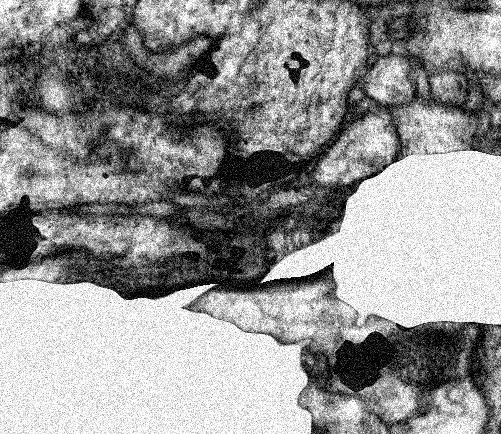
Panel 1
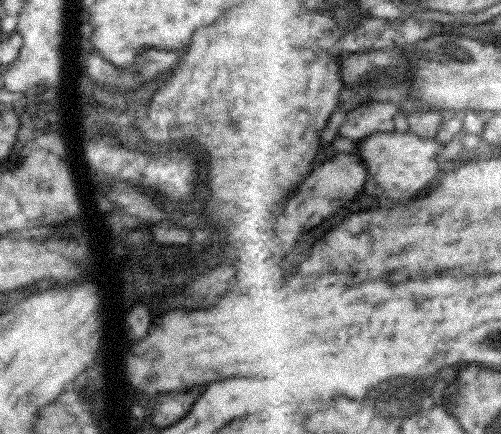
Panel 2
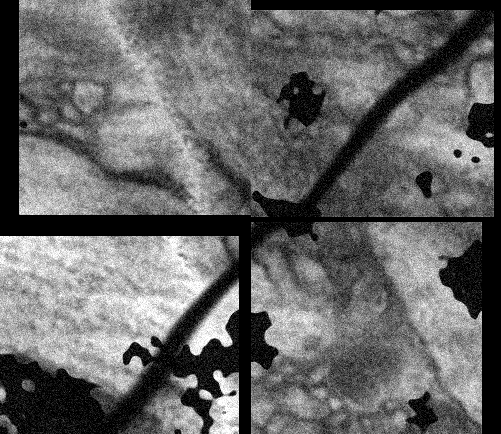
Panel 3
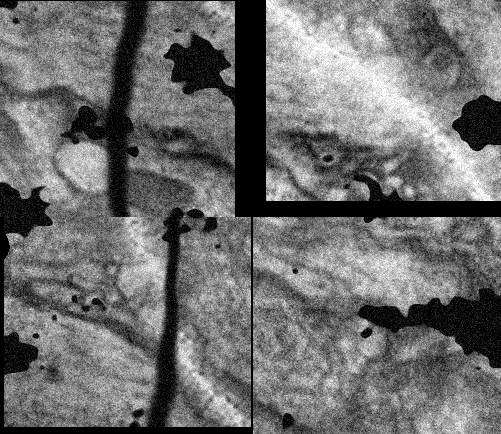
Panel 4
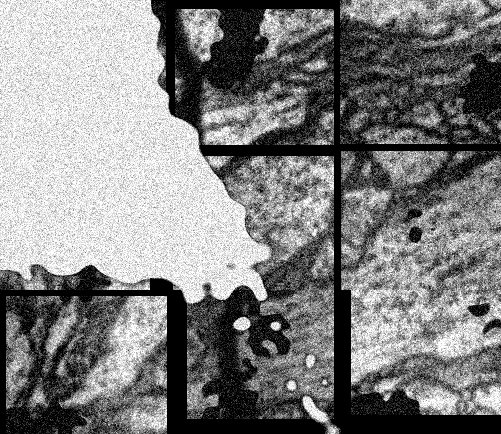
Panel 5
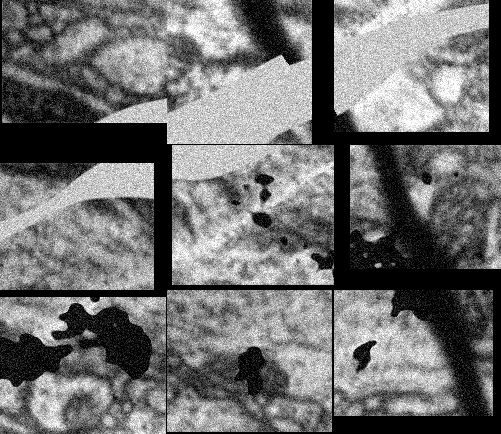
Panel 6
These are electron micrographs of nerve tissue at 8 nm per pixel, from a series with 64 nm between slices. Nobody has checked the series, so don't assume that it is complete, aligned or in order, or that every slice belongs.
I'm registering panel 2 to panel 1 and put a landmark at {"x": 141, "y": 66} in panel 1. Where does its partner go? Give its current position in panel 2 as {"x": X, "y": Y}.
{"x": 102, "y": 92}

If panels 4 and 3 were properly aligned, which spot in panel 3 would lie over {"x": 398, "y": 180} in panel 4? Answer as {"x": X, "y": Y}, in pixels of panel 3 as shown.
{"x": 323, "y": 392}

